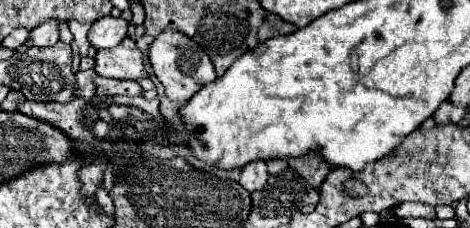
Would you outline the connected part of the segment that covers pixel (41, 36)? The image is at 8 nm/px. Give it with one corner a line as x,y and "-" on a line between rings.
50,19
50,23
40,23
38,27
34,27
34,31
30,33
30,41
34,47
50,47
54,43
58,43
58,33
60,33
60,19

